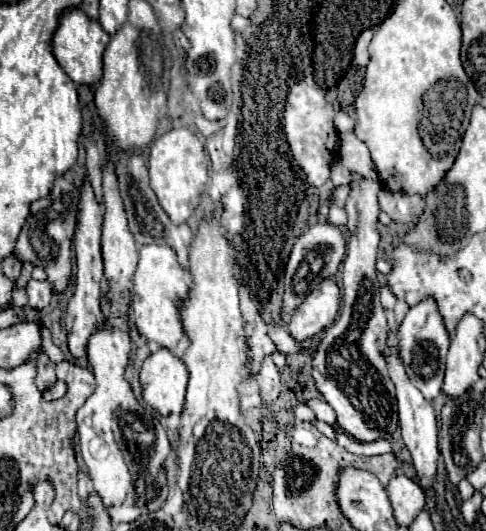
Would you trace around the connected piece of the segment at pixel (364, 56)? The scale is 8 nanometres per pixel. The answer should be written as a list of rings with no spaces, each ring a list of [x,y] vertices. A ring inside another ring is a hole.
[[[366,30],[366,36],[360,36],[355,42],[352,64],[354,66],[366,67],[368,64],[368,44],[372,40],[372,32]]]

